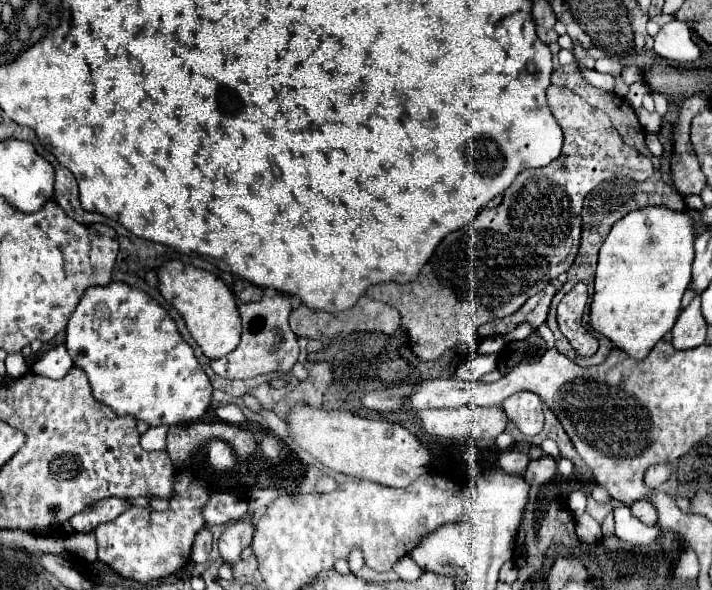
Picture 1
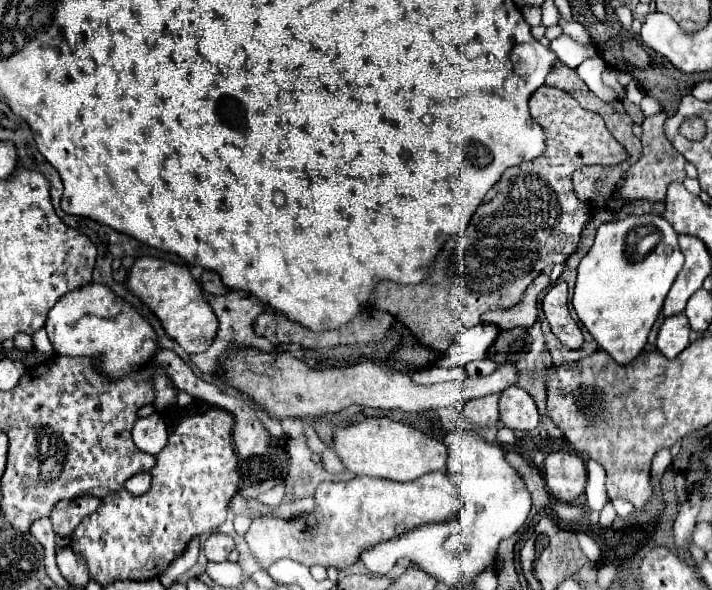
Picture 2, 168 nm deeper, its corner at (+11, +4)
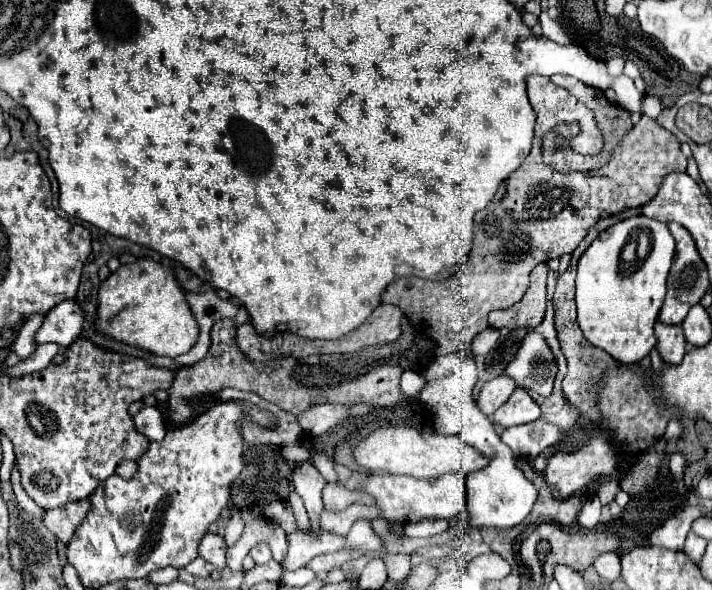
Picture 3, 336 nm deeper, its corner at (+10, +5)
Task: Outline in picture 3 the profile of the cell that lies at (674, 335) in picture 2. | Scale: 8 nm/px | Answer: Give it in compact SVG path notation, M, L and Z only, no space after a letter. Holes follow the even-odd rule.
M657 321L655 335L657 335L657 353L663 359L663 363L679 365L685 355L685 345L687 345L681 325L665 325Z

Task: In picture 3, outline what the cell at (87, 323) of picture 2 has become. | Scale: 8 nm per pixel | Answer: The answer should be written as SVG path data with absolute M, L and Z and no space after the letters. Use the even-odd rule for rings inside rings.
M75 301L59 303L45 315L43 325L35 333L35 343L57 343L59 347L67 347L81 333L81 325L83 311Z

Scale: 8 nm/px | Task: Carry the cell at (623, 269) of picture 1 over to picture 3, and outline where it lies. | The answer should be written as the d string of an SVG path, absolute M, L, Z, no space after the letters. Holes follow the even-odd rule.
M637 215L605 229L581 255L577 267L577 323L589 343L607 351L619 363L639 363L657 343L653 325L667 293L667 273L673 263L675 241L665 223ZM647 229L651 233L651 251L641 267L631 275L621 271L621 251L633 231Z

